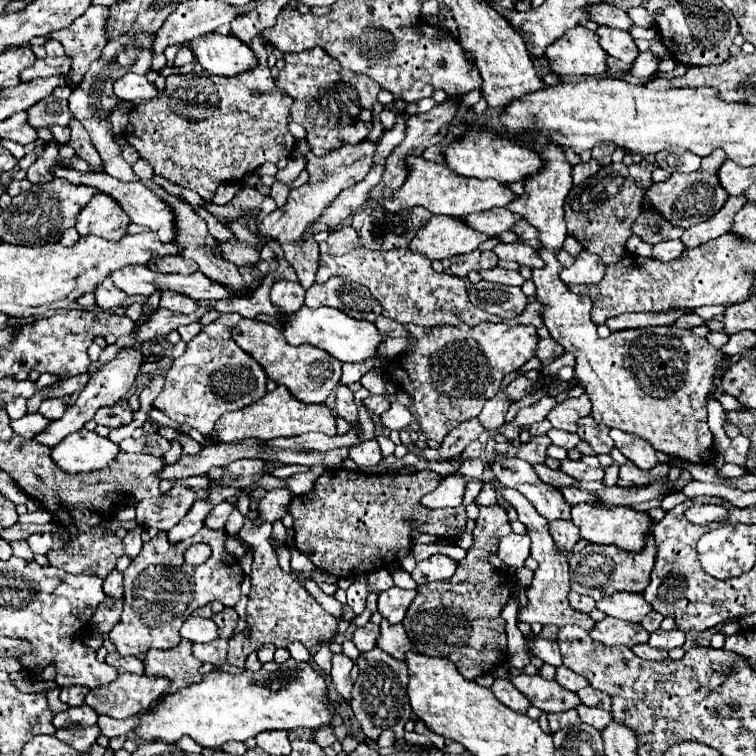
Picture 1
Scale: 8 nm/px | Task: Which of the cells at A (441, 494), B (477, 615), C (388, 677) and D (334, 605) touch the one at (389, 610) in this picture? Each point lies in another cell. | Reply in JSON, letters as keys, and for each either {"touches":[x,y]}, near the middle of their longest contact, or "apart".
{"A":"apart","B":{"touches":[408,606]},"C":"apart","D":"apart"}

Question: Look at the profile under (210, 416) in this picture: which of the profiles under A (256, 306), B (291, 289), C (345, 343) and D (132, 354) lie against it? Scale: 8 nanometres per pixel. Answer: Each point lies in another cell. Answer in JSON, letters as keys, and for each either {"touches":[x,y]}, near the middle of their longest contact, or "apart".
{"A":{"touches":[233,312]},"B":"apart","C":"apart","D":"apart"}

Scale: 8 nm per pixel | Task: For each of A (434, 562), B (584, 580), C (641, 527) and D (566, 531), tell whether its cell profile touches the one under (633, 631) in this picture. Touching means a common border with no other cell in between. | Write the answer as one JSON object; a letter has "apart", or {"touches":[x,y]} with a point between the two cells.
{"A":"apart","B":"apart","C":"apart","D":"apart"}

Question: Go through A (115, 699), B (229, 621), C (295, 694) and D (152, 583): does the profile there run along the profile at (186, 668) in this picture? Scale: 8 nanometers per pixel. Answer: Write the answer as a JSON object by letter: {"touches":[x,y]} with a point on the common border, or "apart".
{"A":{"touches":[161,676]},"B":"apart","C":{"touches":[187,686]},"D":{"touches":[165,649]}}

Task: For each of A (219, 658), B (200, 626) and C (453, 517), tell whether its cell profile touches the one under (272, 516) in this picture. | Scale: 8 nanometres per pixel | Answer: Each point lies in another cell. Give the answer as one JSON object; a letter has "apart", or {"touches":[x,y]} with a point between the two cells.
{"A":"apart","B":"apart","C":{"touches":[287,503]}}

